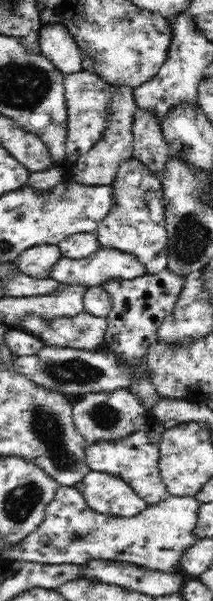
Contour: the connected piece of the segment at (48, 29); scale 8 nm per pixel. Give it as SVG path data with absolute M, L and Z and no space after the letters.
M57 21L40 26L38 50L49 57L65 75L84 69L84 55L74 43L69 31Z

